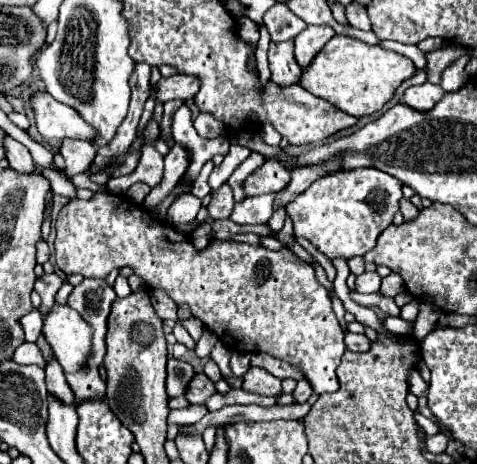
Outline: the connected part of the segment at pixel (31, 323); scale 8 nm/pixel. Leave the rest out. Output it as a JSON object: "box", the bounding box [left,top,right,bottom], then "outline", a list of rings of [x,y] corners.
{"box":[22,309,42,341],"outline":[[[32,309],[28,315],[22,317],[22,327],[26,331],[26,341],[36,341],[38,333],[42,331],[42,317],[36,309]]]}

